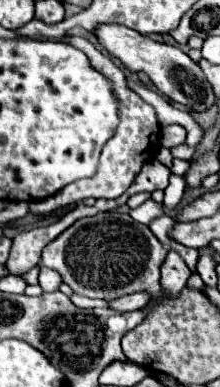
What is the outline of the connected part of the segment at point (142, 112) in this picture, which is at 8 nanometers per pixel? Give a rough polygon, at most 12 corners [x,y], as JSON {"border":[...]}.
{"border":[[71,38],[113,82],[119,126],[95,176],[29,204],[51,214],[85,198],[119,198],[159,152],[151,104],[85,38]]}

